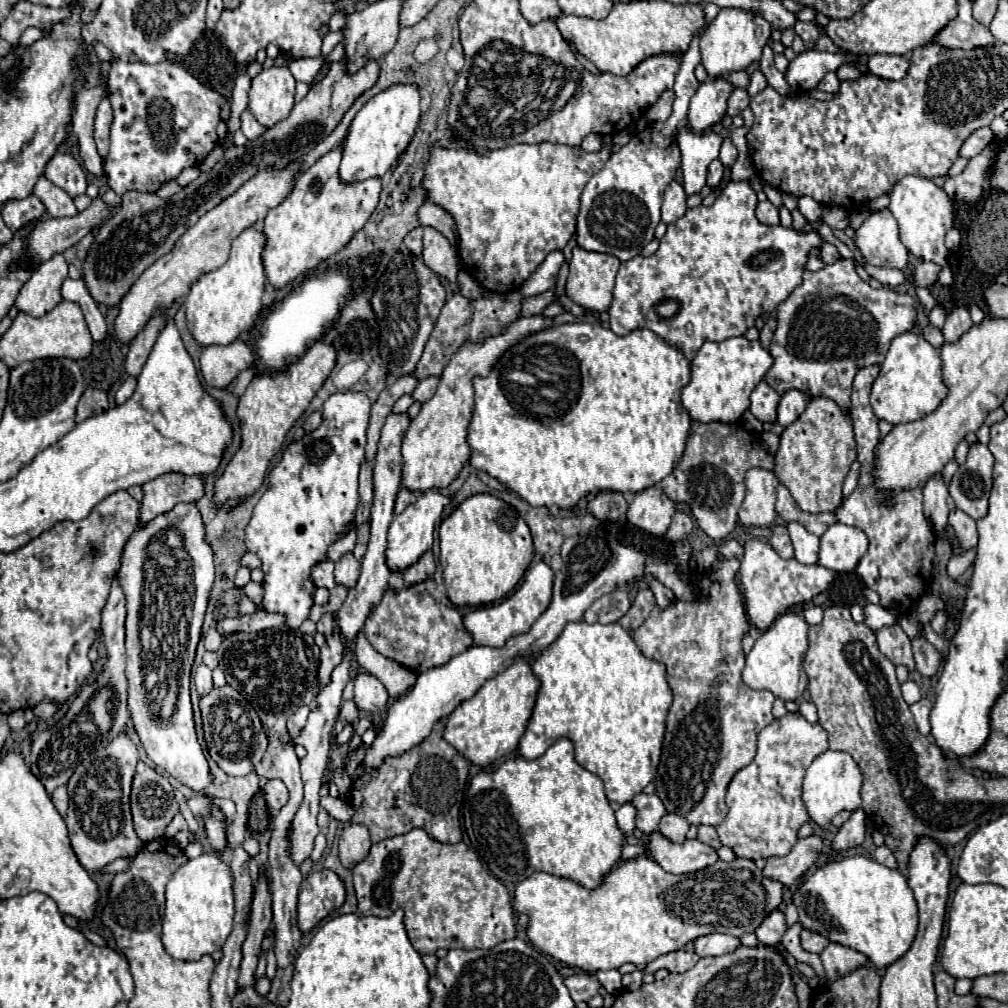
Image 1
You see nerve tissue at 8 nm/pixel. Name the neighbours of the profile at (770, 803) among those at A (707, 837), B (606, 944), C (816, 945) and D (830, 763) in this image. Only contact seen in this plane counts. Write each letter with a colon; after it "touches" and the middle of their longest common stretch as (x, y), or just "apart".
A: touches (718, 836)
B: touches (745, 858)
C: apart
D: touches (802, 783)

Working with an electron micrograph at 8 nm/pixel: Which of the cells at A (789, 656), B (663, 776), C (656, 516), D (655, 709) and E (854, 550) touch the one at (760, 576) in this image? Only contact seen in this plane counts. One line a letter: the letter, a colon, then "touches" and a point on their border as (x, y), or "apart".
A: touches (775, 619)
B: touches (743, 595)
C: apart
D: apart
E: touches (826, 568)

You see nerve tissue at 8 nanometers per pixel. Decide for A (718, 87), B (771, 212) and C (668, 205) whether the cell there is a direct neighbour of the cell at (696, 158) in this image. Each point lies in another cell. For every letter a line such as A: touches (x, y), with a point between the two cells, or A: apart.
A: touches (698, 131)
B: apart
C: touches (683, 190)

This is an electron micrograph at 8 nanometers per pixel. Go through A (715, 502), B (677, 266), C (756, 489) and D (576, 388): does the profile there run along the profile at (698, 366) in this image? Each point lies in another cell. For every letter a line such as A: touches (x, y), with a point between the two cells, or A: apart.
A: touches (715, 420)
B: touches (714, 340)
C: apart
D: touches (680, 394)

